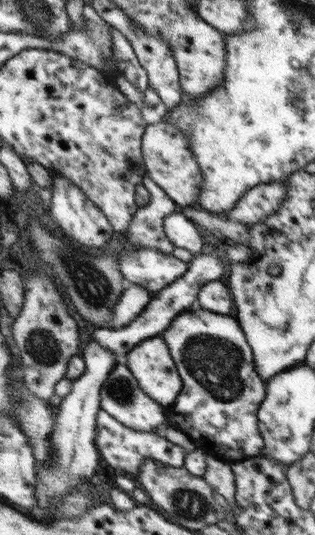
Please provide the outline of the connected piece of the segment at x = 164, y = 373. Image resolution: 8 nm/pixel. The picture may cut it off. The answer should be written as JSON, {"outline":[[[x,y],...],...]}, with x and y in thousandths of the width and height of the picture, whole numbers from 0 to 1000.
{"outline":[[[508,626],[429,647],[390,675],[416,690],[454,731],[495,753],[521,761],[552,753],[578,729],[581,712]]]}

